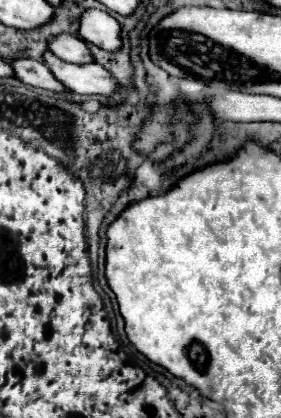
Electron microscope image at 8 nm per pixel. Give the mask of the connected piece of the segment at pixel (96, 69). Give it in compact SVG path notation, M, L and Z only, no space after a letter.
M50 50L44 54L44 64L48 64L52 74L76 94L112 96L114 92L120 90L120 84L116 82L116 78L100 64L84 64L84 66L68 64L56 58Z

